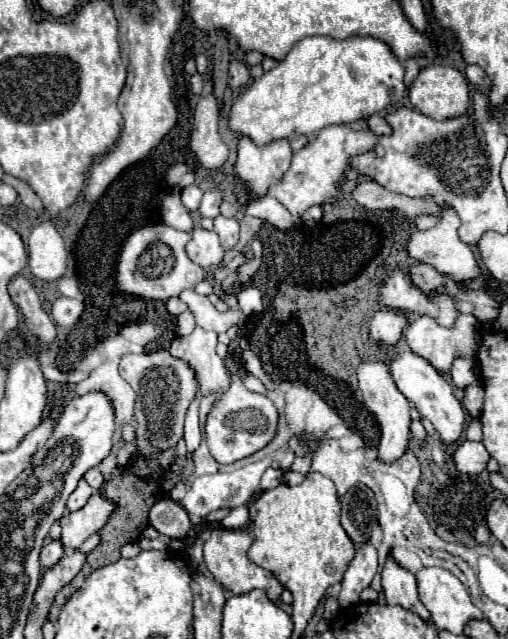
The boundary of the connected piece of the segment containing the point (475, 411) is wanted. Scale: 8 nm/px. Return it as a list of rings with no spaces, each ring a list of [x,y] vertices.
[[[473,383],[465,389],[463,407],[469,411],[469,415],[473,419],[477,419],[481,415],[481,407],[483,407],[483,387],[481,387],[481,383]]]

